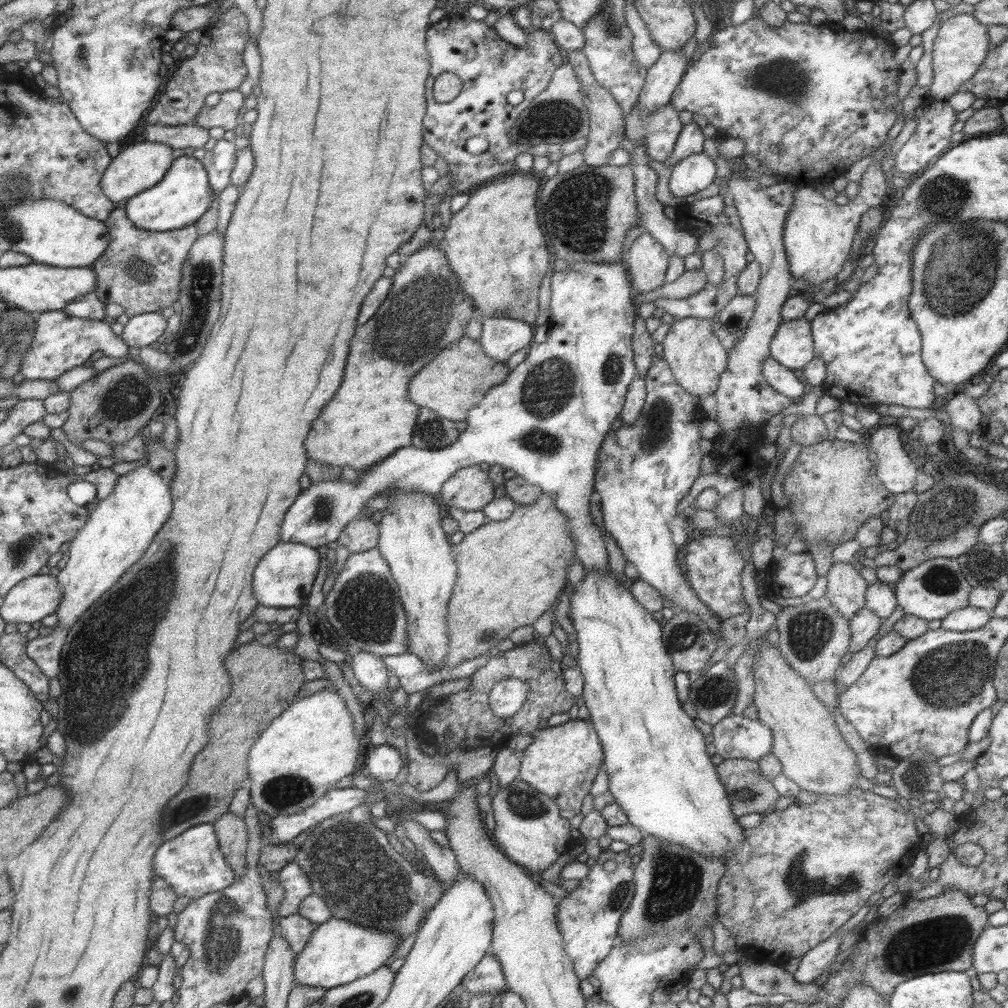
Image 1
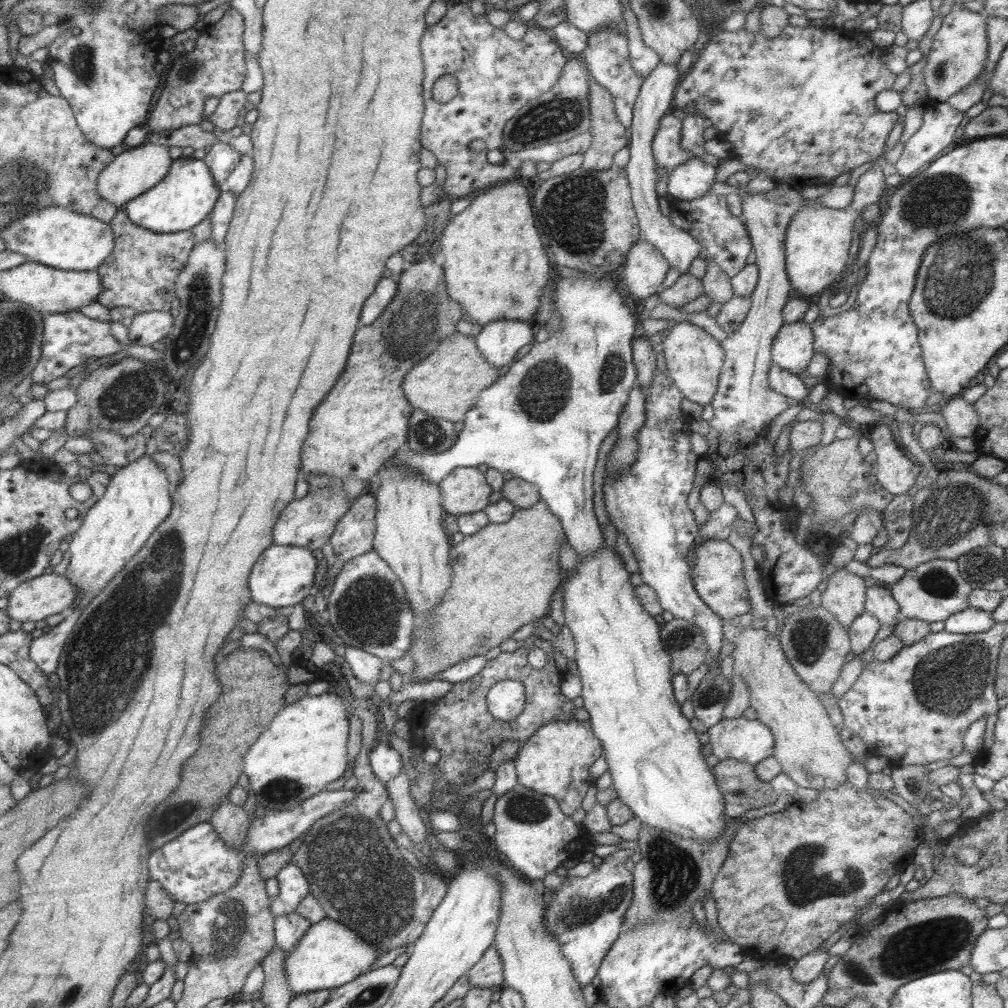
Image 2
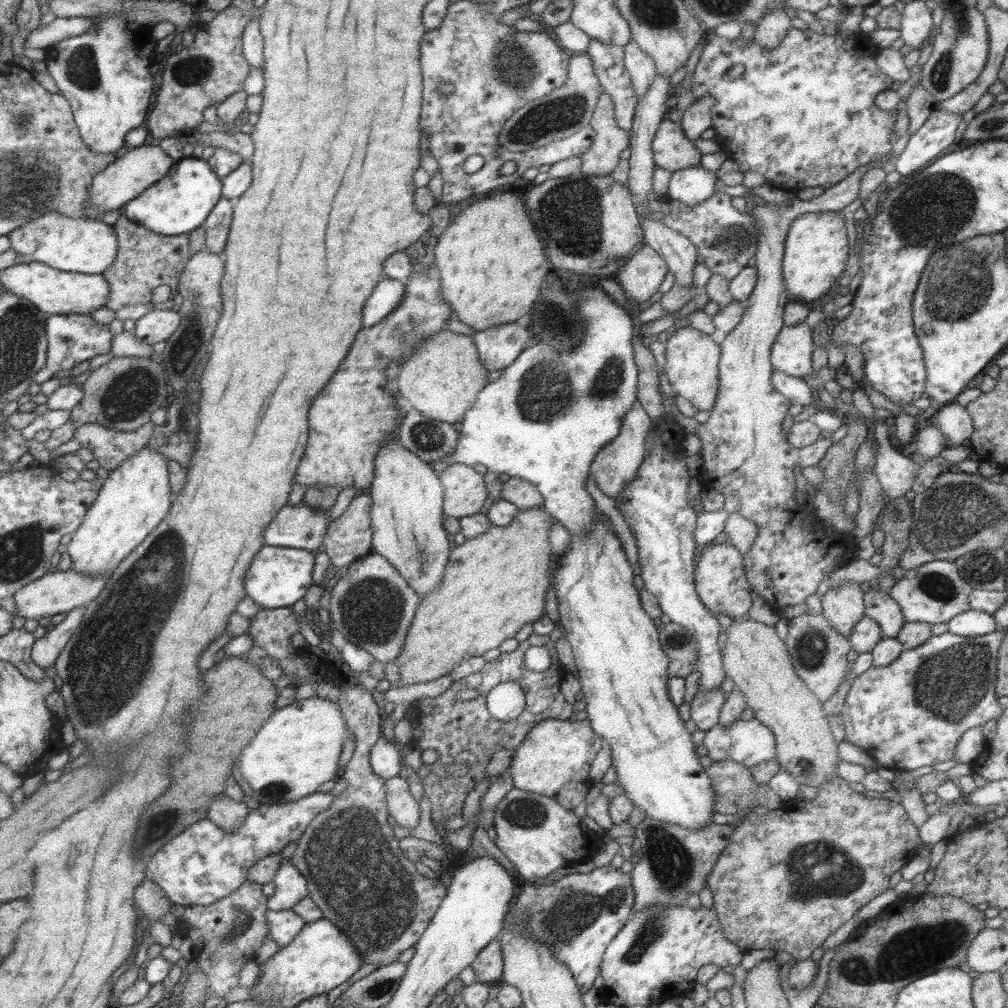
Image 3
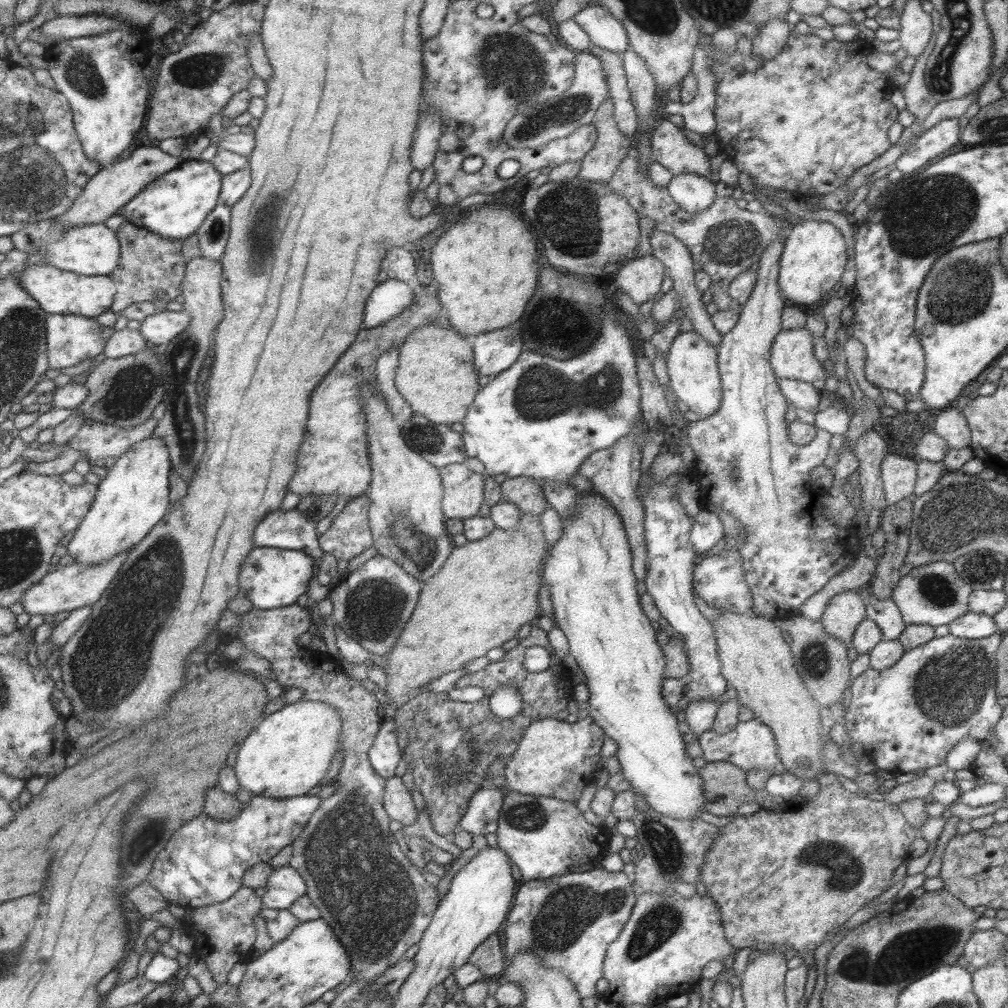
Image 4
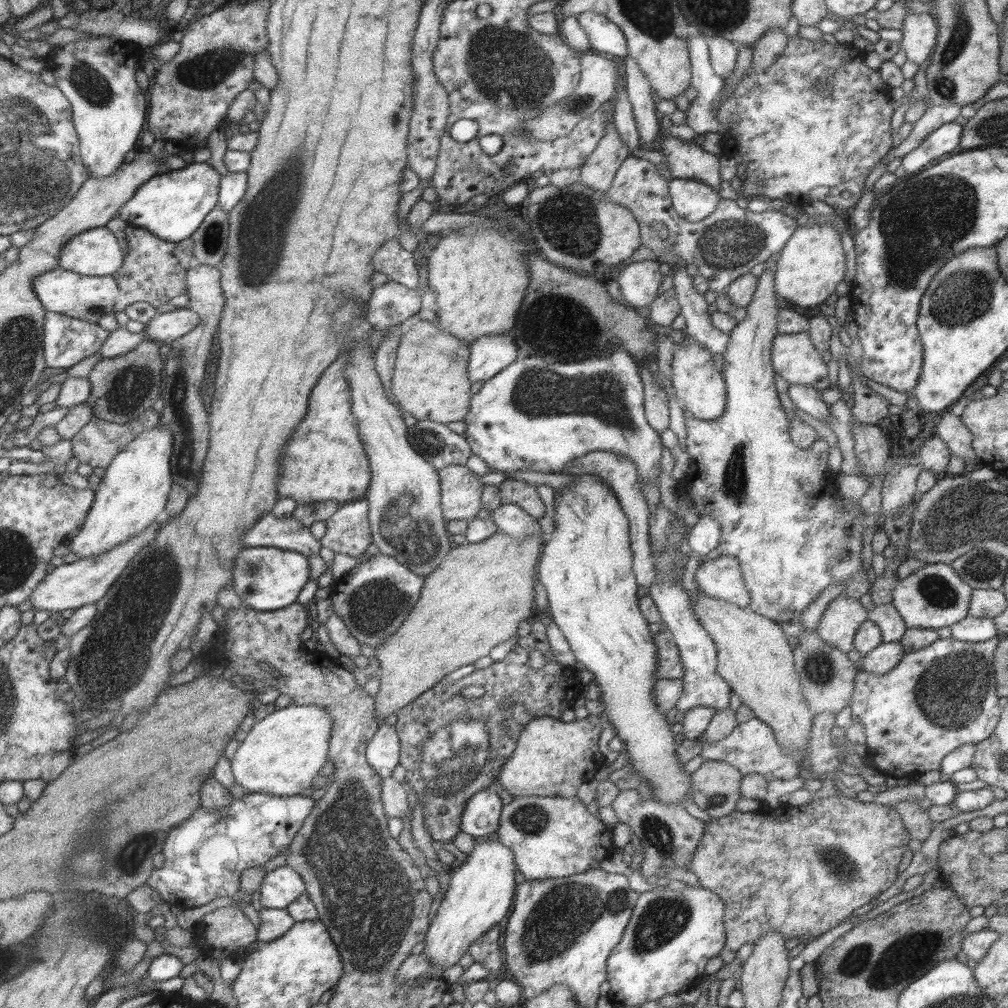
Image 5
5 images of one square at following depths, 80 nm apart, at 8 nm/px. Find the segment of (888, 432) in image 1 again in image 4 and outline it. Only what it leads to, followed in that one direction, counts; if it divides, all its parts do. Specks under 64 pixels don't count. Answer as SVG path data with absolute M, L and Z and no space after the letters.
M885 454L880 472L886 506L907 499L915 486L917 464L897 454Z

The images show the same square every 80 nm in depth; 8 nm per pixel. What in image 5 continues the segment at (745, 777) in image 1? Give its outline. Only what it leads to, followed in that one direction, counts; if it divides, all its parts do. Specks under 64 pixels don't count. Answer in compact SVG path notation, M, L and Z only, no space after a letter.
M703 760L703 763L690 774L690 798L697 807L711 818L721 818L735 810L737 800L742 797L740 782L742 774L723 761Z

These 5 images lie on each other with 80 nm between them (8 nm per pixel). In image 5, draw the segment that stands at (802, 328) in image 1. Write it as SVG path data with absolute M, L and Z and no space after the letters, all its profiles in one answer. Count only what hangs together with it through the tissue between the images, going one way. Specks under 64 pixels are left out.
M808 331L787 334L777 333L777 336L772 340L770 361L774 373L778 374L783 380L786 380L787 383L809 385L819 392L832 386L829 379L827 379L827 365L821 359L821 353L813 346Z

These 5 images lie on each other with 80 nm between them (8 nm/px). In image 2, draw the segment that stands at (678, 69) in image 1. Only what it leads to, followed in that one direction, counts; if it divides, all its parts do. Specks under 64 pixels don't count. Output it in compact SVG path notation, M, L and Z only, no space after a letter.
M659 62L655 69L642 80L634 100L632 121L628 132L629 159L623 170L628 180L631 205L638 220L637 226L640 228L641 238L652 244L663 255L668 266L678 268L682 275L688 272L688 264L699 254L702 246L687 231L681 232L679 227L673 226L670 218L663 216L659 211L659 198L655 193L655 182L658 178L655 169L658 166L652 155L653 135L661 115L672 108L672 96L680 79L681 75L677 73L676 64Z

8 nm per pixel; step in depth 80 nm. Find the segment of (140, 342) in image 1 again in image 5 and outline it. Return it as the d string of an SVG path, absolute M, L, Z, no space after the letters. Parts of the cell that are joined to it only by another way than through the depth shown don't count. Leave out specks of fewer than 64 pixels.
M185 306L178 307L173 311L159 313L150 318L143 331L147 339L160 344L170 343L182 334L187 334L197 324L197 321L197 314Z

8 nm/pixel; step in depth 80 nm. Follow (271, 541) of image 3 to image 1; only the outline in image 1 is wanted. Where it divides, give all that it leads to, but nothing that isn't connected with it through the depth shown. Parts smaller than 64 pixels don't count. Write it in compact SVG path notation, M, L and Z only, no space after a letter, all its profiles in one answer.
M639 212L636 214L637 222L626 232L622 244L623 256L621 259L614 260L613 262L585 262L579 261L569 263L565 270L555 271L550 277L550 316L548 317L548 325L550 329L549 336L544 342L537 345L532 345L527 350L525 357L522 362L517 364L512 370L507 373L499 384L492 386L483 399L473 408L467 412L466 428L461 431L458 435L458 439L452 444L439 448L439 450L429 450L428 448L417 448L416 446L409 445L403 448L395 450L393 455L389 454L387 458L383 458L381 462L369 466L369 470L358 474L356 481L347 481L343 477L337 479L329 479L328 481L311 482L308 488L300 491L297 498L291 503L288 510L283 515L281 527L279 527L279 542L297 542L297 544L305 544L305 546L311 546L311 548L319 548L325 546L330 542L335 541L341 531L347 527L349 522L355 520L360 514L362 514L362 508L364 508L364 502L370 500L374 496L379 496L387 490L392 488L400 488L401 490L420 490L424 494L430 494L431 496L440 494L441 485L445 480L449 479L457 470L467 466L480 465L481 463L488 464L489 466L501 466L504 470L509 469L515 472L517 476L525 479L529 484L537 485L541 488L543 493L553 493L555 506L565 513L568 518L569 532L571 532L571 542L575 546L575 556L584 570L608 570L607 565L607 551L605 551L604 540L597 529L597 526L593 524L593 520L589 514L589 498L590 494L594 492L593 483L595 478L595 464L597 458L597 452L600 445L602 444L605 436L610 431L611 423L617 419L617 415L620 414L621 408L623 407L625 394L627 392L627 385L637 376L637 369L635 368L632 356L632 332L633 320L635 320L635 310L633 310L631 302L631 283L628 277L628 272L624 264L625 255L627 254L631 243L640 235L644 230L644 226L639 223Z

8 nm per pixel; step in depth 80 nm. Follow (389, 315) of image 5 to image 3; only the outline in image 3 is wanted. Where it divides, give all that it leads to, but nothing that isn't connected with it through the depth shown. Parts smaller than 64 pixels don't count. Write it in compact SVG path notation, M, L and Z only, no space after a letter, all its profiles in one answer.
M385 278L373 287L362 308L361 324L369 328L377 324L397 303L402 300L404 283Z

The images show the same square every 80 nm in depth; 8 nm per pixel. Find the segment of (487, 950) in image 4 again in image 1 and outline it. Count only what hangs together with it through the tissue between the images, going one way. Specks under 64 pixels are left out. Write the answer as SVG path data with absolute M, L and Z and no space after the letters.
M491 952L483 956L482 960L469 972L465 973L460 982L469 995L476 994L502 994L506 988L503 969L497 958Z

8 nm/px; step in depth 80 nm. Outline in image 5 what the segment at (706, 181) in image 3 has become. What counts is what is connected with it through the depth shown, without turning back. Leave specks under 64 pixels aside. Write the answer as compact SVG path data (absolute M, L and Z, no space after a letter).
M672 178L668 182L673 210L684 222L697 222L716 209L721 198L713 191L697 179Z

